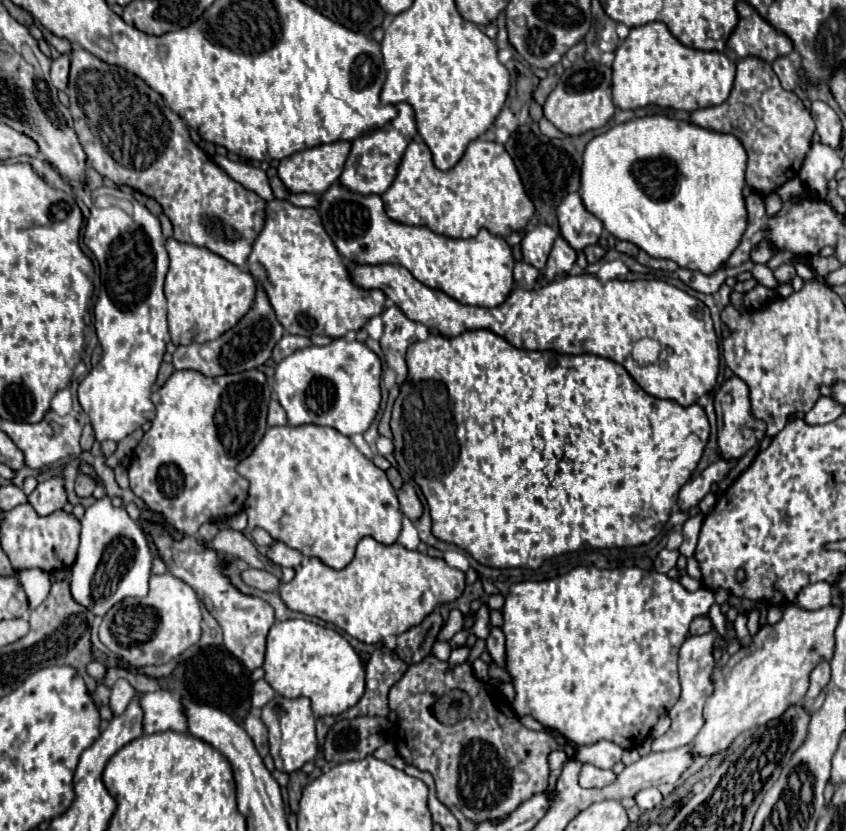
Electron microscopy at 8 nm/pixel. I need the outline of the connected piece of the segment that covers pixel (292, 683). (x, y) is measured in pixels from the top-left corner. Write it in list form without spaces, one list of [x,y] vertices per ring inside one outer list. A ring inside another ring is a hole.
[[[284,620],[276,622],[268,632],[266,644],[266,660],[264,660],[264,680],[284,698],[300,698],[306,696],[312,702],[314,716],[338,716],[344,710],[352,708],[360,696],[364,694],[364,664],[354,648],[348,644],[344,636],[340,636],[334,628],[326,628],[314,624],[310,620]]]

